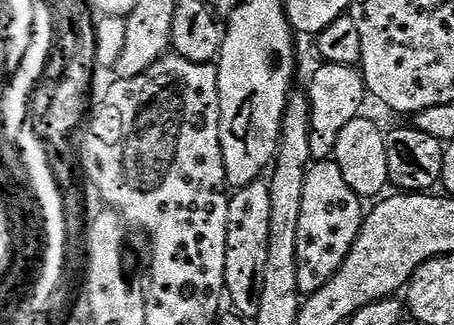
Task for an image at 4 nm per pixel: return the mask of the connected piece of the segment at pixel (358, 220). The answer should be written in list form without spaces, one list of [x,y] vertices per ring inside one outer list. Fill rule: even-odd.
[[[334,160],[316,162],[306,176],[302,217],[298,220],[298,288],[301,295],[318,292],[342,268],[364,223],[365,203],[350,188]]]

